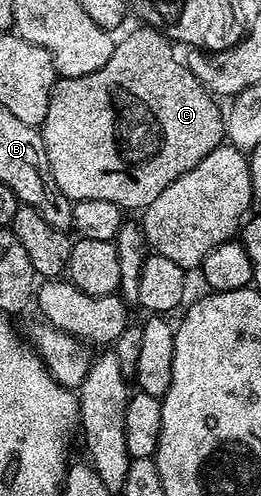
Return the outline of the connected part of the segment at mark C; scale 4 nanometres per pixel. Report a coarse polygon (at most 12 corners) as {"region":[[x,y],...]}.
{"region":[[149,27],[58,78],[39,128],[70,201],[143,209],[222,146]]}

